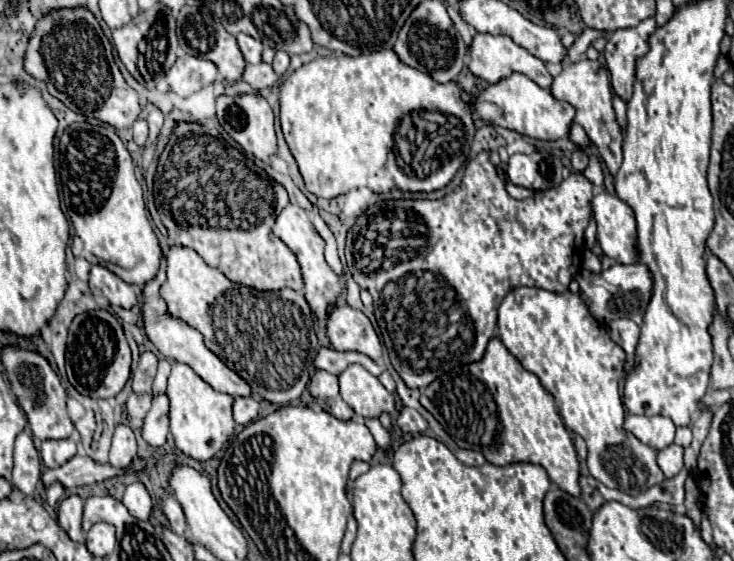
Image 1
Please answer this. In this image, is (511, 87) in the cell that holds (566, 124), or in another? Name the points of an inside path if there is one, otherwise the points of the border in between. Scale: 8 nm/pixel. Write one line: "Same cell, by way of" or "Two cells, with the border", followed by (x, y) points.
Same cell, by way of (554, 111)

